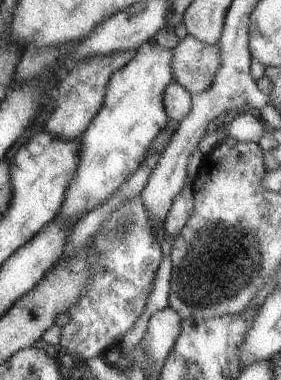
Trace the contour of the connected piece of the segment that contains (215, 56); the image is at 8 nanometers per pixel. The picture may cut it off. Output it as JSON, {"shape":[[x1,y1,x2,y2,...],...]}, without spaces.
{"shape":[[182,33,180,42,173,48,171,67,174,82,180,83,192,94,204,92,212,86,216,71,221,67,221,43,209,45,195,36]]}

